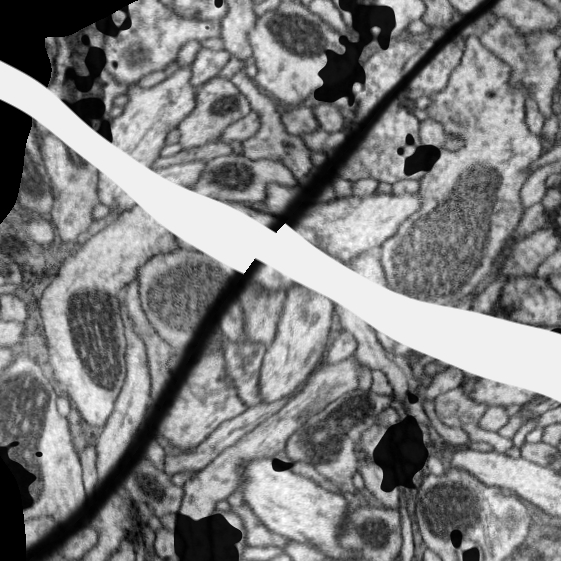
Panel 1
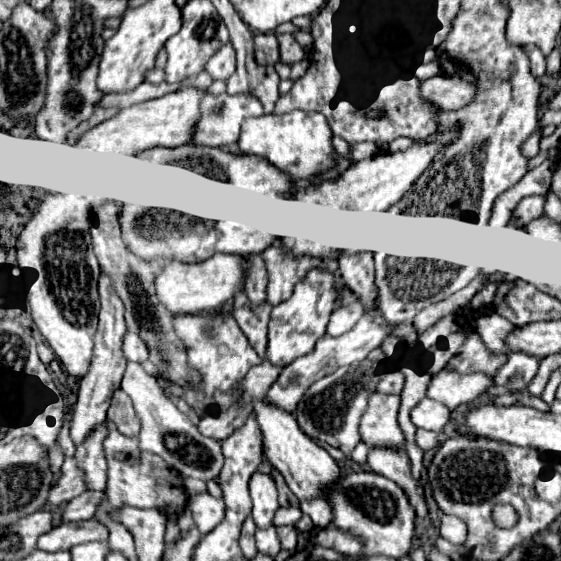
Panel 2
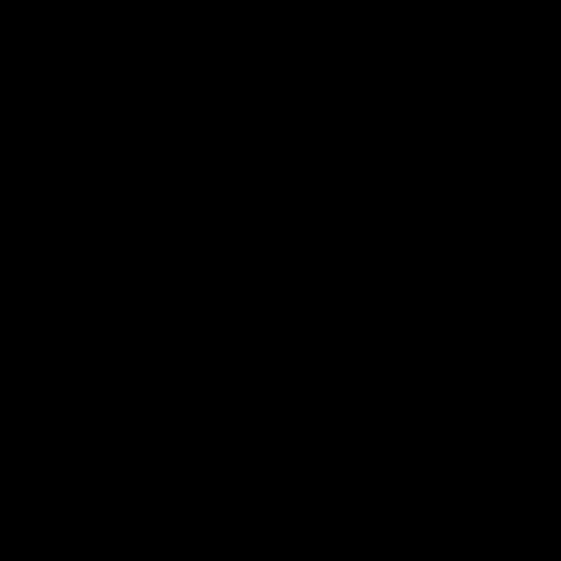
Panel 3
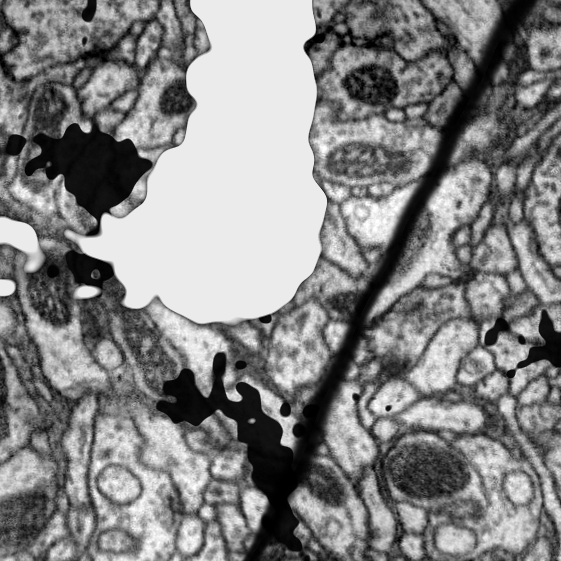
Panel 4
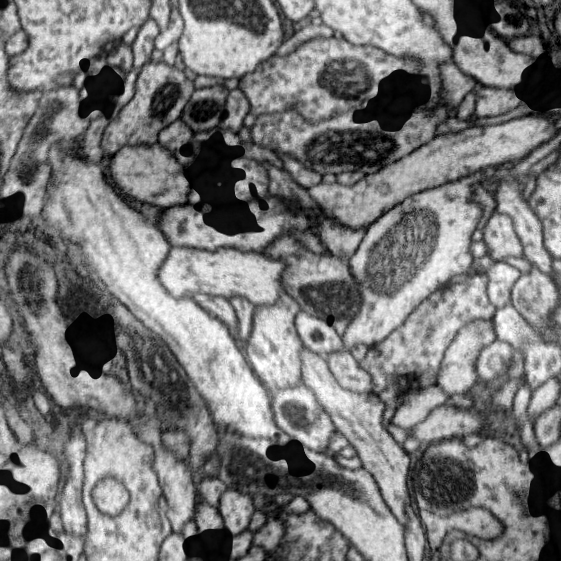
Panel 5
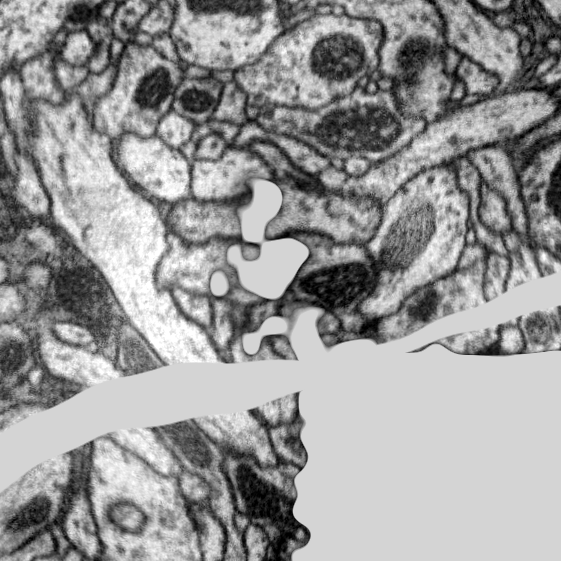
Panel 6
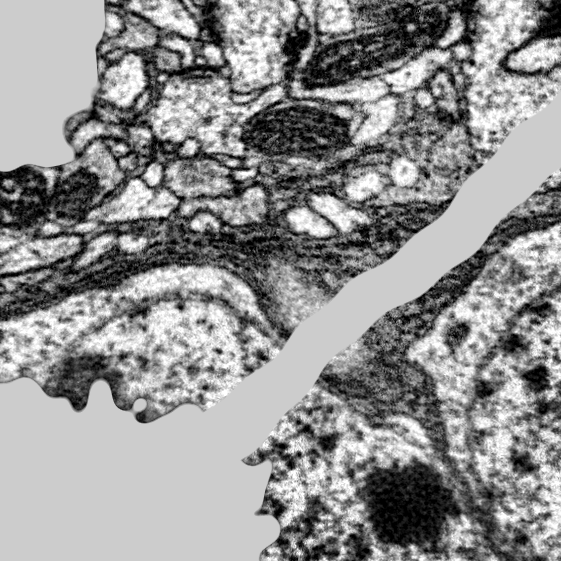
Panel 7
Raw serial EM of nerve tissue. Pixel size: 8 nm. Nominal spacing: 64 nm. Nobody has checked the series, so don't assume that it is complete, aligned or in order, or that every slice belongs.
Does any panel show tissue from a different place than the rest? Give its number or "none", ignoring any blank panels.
7

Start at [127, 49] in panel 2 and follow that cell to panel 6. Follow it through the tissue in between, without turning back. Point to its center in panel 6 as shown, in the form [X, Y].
[79, 44]

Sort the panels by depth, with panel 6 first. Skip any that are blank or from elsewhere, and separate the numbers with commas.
6, 5, 4, 2, 1

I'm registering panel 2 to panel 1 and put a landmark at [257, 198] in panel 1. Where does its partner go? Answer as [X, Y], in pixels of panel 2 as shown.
[233, 139]

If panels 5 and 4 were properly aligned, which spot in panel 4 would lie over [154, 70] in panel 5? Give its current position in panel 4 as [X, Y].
[162, 72]

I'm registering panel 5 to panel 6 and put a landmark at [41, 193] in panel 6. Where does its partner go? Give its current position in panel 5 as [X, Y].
[32, 200]

